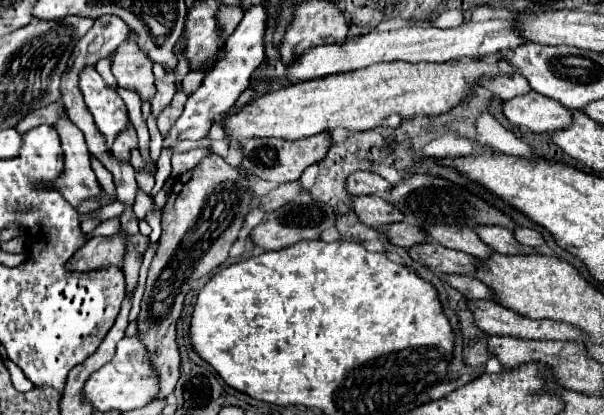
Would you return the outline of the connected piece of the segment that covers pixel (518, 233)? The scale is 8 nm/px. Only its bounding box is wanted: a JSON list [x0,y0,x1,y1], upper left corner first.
[514,228,546,248]

